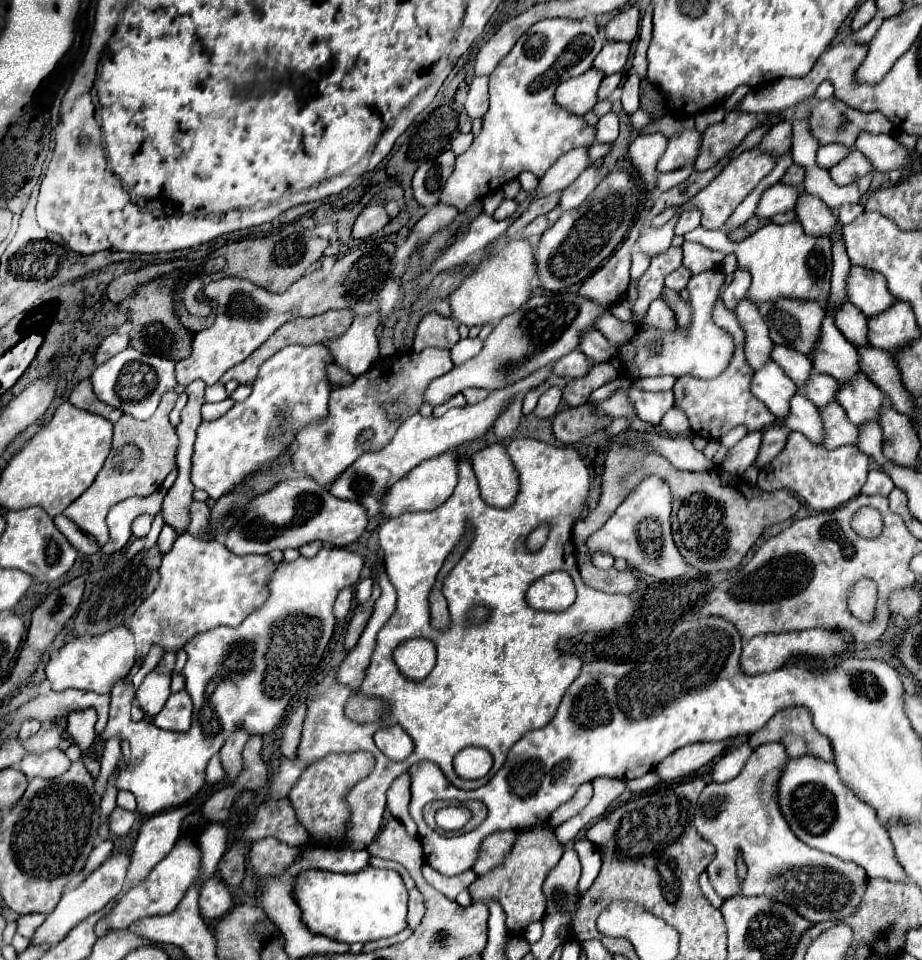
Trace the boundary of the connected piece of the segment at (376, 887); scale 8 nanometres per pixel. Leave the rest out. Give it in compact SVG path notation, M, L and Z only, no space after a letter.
M366 867L358 873L338 875L330 871L304 871L294 879L292 895L300 907L304 927L342 943L366 943L392 937L406 927L408 891L396 871Z

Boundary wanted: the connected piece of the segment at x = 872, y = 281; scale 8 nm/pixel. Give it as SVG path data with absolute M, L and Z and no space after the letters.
M862 267L850 269L850 275L846 279L846 291L848 301L854 303L866 317L874 317L886 311L896 301L894 297L890 297L886 279L880 273Z

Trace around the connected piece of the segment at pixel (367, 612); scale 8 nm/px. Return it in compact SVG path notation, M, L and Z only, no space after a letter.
M376 583L370 601L366 601L366 603L362 603L362 605L356 605L354 615L352 615L350 623L348 623L346 639L344 639L344 643L346 643L346 651L350 651L350 649L356 645L356 641L360 639L360 633L364 631L364 627L366 627L370 615L372 615L372 607L374 607L374 603L376 603L378 597L380 597L380 587L378 587L378 583Z

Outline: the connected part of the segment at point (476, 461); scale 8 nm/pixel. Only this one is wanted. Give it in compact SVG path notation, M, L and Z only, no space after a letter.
M502 443L486 445L472 457L474 473L482 491L482 499L492 507L512 505L518 493L518 473Z

